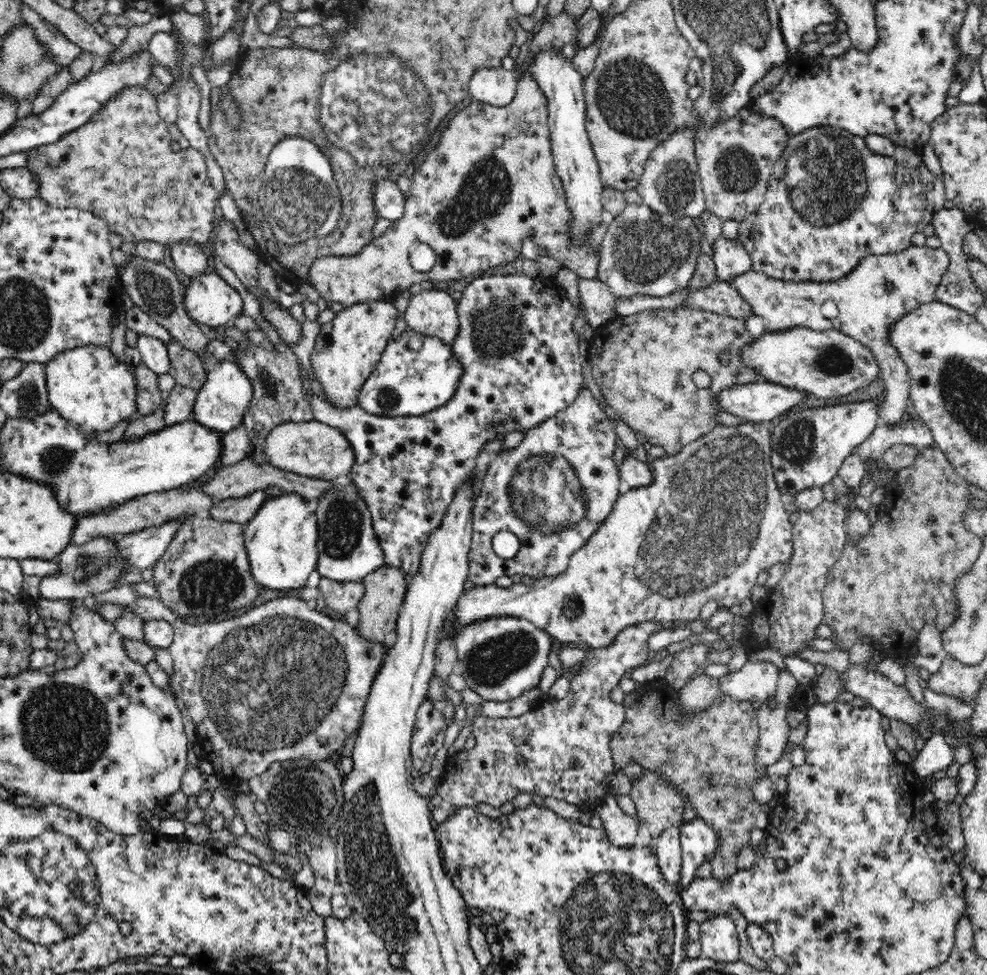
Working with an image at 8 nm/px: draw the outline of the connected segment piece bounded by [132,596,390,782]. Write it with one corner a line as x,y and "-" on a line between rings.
139,596
133,603
132,609
144,621
166,620
174,627
173,641
168,651
173,658
174,668
171,680
175,694
182,698
192,722
196,725
195,744
202,749
203,759
212,763
213,770
218,778
230,778
235,782
240,780
249,781
253,777
259,776
259,774
268,770
268,767
274,762
285,762
300,758
310,759
312,762
321,762
335,758
339,751
346,750
352,738
360,729
360,722
363,718
368,695
371,693
371,686
383,666
386,652
390,650
390,642
380,643
380,641
367,638
366,635
360,633
360,630
356,632
356,628
348,626
346,620
336,622
336,620
328,618
326,613
322,613
317,609
310,609
308,603
304,600
292,598
292,596
270,600
270,602
250,609
241,616
218,623
186,623
180,618
176,618
172,610
164,606
160,599
146,598
146,596

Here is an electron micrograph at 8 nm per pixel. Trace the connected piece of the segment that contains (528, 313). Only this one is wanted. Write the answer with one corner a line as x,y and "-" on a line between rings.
506,274
506,276
486,276
472,280
465,290
462,292
462,298
457,301
459,316
459,333
450,343
454,347
454,351
458,353
460,361
462,361
465,373
463,380
454,397
447,402
446,405
434,410
434,412
423,414
422,417
381,417
368,414
362,407
340,410
333,408
328,401
318,397
318,395
308,392
304,389
304,397
308,401
308,405
312,407
314,418
318,422
327,423
328,426
336,426
348,439
350,439
351,447
355,451
355,461
351,468
350,479
354,479
354,483
358,485
360,493
364,495
367,506
372,512
372,523
375,527
376,536
384,553
384,562
388,566
402,567
406,571
406,578
410,579
420,566
421,551
424,550
425,543
428,542
429,532
436,530
442,520
452,499
453,492
457,486
470,474
476,466
476,458
483,451
484,444
487,440
502,440
506,434
510,432
525,432
544,422
545,419
552,418
561,410
568,408
579,396
584,384
582,375
582,360
580,360
580,336
574,331
572,324
580,311
560,289
556,289
553,282
549,282
547,278
539,276
537,278
529,278
522,274

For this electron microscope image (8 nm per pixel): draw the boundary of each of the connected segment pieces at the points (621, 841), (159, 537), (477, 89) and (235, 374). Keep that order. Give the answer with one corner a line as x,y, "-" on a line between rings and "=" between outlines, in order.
609,793
593,809
598,812
602,820
603,829
614,846
632,847
636,844
639,824
633,815
625,814
=
182,516
178,520
170,520
160,526
120,536
120,540
116,542
116,553
128,561
128,568
144,570
154,566
164,554
177,528
185,522
186,518
188,516
=
501,66
480,68
469,80
469,93
474,100
491,103
492,106
504,106
512,102
516,84
524,74
522,71
510,71
=
234,360
216,362
208,370
204,386
197,391
192,419
222,434
234,430
241,424
250,408
251,398
254,397
254,388
253,380

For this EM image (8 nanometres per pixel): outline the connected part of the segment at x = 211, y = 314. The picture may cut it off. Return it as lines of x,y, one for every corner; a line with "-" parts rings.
203,273
185,281
184,311
192,321
221,328
244,313
240,293
217,273

